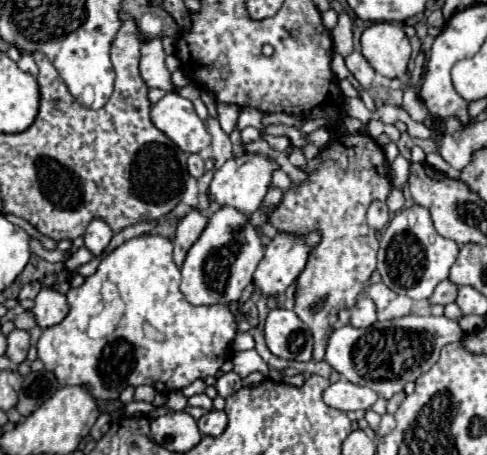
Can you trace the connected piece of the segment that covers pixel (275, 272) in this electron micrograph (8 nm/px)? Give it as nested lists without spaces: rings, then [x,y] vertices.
[[[278,233],[264,251],[260,267],[254,271],[254,285],[264,297],[282,295],[302,273],[310,249],[320,241],[318,233],[308,237],[296,237],[290,233]]]

